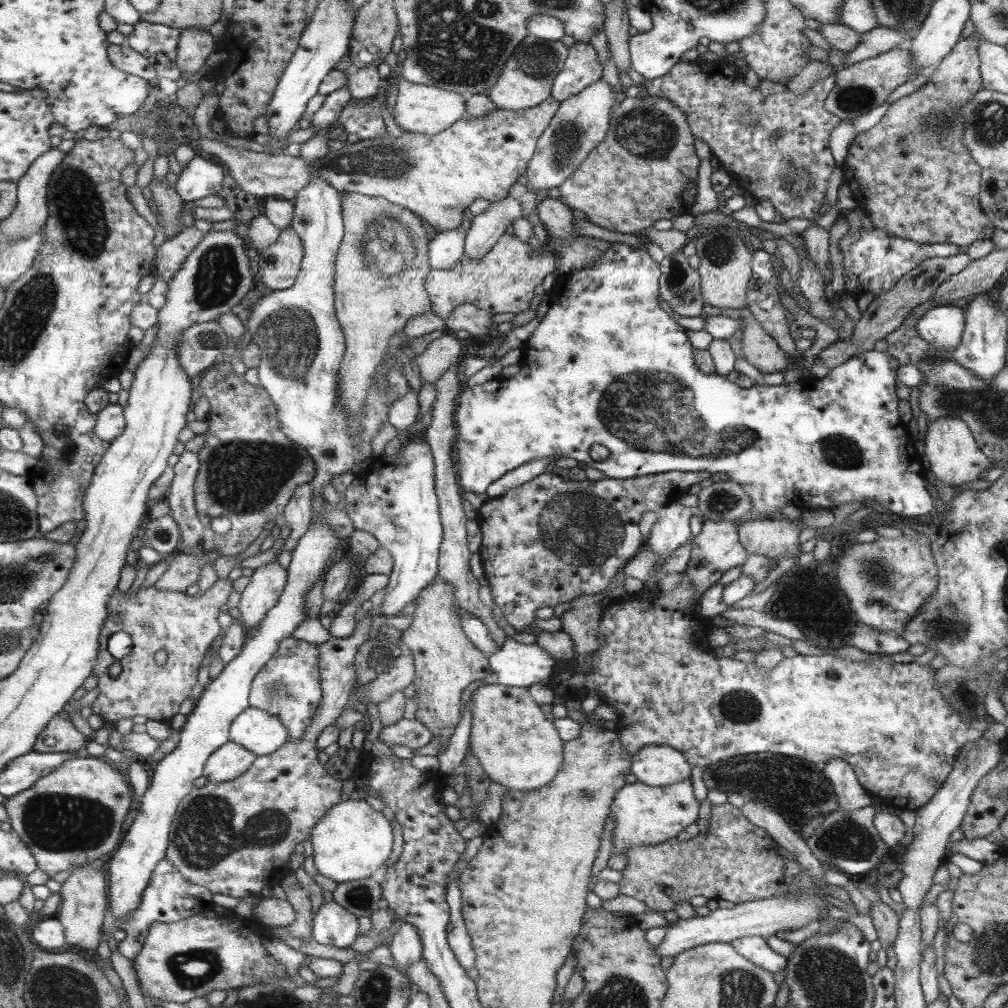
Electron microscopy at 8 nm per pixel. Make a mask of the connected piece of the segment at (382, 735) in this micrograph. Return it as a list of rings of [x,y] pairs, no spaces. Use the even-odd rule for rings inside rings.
[[[401,718],[393,725],[381,727],[377,739],[385,747],[403,745],[414,751],[429,744],[431,737],[430,732],[421,723],[414,719],[405,720]]]

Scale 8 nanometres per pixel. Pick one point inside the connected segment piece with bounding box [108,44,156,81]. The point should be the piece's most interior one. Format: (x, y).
(124, 57)

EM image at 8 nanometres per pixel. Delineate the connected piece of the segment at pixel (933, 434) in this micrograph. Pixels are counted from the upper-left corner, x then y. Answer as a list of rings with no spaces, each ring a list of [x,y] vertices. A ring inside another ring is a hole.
[[[942,415],[937,420],[927,421],[926,435],[923,438],[924,455],[927,470],[933,473],[935,479],[945,486],[959,486],[965,482],[973,482],[985,468],[993,468],[993,462],[980,451],[980,447],[972,437],[968,425],[963,420]]]

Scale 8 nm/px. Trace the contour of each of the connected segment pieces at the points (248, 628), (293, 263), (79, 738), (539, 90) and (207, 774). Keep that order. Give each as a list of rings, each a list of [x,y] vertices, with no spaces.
[[[275,561],[257,567],[249,576],[236,606],[246,636],[253,633],[270,608],[276,606],[286,583],[286,569]]]
[[[283,229],[276,242],[258,252],[259,278],[267,288],[283,290],[296,282],[300,273],[300,263],[304,257],[303,242],[296,232]]]
[[[57,716],[39,736],[32,752],[41,753],[70,753],[82,752],[87,747],[89,739],[77,728],[70,719]]]
[[[527,34],[520,46],[509,56],[508,62],[497,79],[496,86],[486,91],[489,100],[502,110],[523,110],[533,108],[549,98],[551,84],[562,69],[568,55],[568,47],[561,41],[543,40]]]
[[[228,742],[209,756],[204,764],[203,775],[207,781],[214,783],[233,780],[243,775],[256,758],[253,752],[241,748],[241,745]]]

